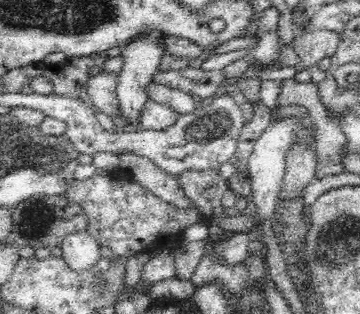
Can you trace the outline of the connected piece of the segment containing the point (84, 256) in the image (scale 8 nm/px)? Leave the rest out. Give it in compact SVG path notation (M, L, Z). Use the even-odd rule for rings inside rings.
M86 230L70 233L62 241L63 258L72 270L93 268L101 258L98 241Z

